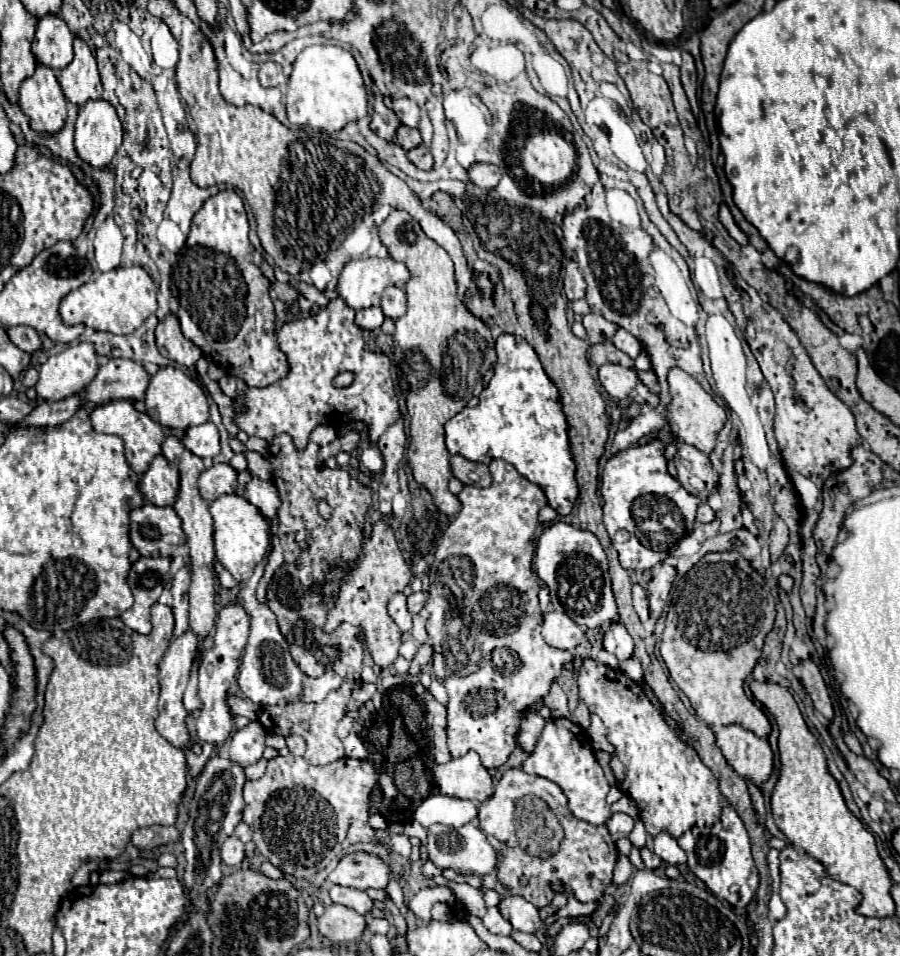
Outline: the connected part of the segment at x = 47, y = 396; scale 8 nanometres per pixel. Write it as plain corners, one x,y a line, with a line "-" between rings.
81,341
81,343
75,343
71,347
67,347
65,351
57,353
57,355
51,355
39,369
39,381
35,385
37,389
37,397
45,399
45,401
61,401
65,397
71,397
75,393
81,393
97,375
97,353
95,353
95,347
93,343
87,343
87,341

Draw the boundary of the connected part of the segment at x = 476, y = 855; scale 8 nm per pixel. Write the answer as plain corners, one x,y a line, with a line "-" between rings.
467,823
463,827
453,829
453,827
445,827
445,825
431,825
429,827
429,837
427,837
427,851
429,851
429,859
441,867
441,869
453,869
459,875
487,875
495,869
497,865
497,849
487,841
485,833

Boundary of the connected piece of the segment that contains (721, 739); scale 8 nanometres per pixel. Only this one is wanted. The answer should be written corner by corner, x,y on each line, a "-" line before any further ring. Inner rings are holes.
725,725
715,735
723,757
741,777
751,779
757,787
771,777
773,751
765,737
757,737
741,725

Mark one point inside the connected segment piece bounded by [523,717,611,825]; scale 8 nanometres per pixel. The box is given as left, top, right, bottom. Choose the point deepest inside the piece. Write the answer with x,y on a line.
560,756

